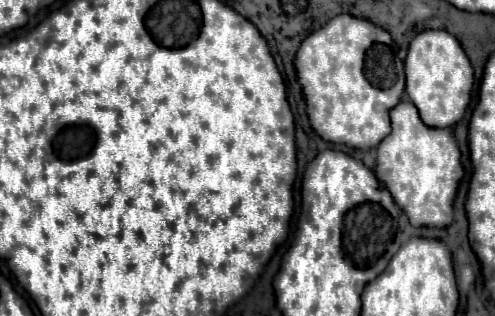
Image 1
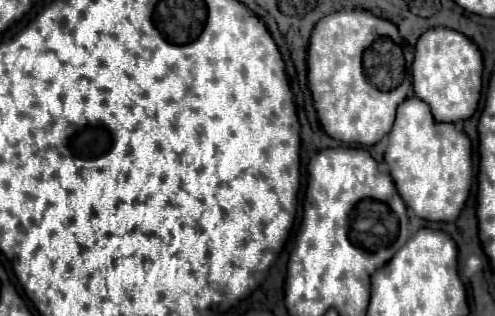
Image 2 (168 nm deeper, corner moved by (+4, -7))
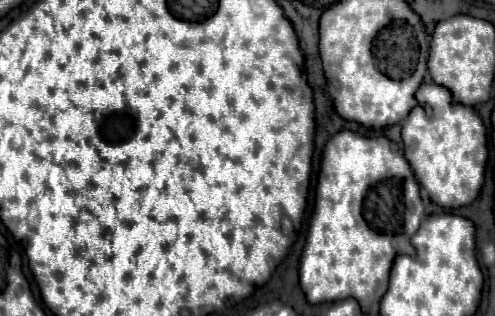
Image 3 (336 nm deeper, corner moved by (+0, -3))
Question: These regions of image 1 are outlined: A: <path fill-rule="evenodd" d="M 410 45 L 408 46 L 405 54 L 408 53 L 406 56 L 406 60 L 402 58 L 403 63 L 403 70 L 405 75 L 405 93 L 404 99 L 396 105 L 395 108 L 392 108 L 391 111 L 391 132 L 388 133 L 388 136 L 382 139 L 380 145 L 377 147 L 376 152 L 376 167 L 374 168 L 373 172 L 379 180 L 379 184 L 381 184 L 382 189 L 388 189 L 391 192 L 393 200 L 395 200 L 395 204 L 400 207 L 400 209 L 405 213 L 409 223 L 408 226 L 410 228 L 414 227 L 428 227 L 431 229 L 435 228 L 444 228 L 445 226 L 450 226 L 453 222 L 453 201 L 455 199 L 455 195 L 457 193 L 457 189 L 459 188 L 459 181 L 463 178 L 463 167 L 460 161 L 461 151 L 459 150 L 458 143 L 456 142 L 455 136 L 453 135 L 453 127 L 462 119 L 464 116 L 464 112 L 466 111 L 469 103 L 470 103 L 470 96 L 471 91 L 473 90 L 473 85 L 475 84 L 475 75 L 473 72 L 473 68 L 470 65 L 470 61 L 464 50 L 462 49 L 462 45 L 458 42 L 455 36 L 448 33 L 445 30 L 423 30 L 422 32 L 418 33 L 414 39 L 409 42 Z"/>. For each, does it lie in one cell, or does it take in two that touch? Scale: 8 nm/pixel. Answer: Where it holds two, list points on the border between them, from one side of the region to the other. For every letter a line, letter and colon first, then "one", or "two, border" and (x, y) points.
A: two, border (404, 97), (415, 107), (423, 123), (430, 127), (447, 127), (451, 130)

